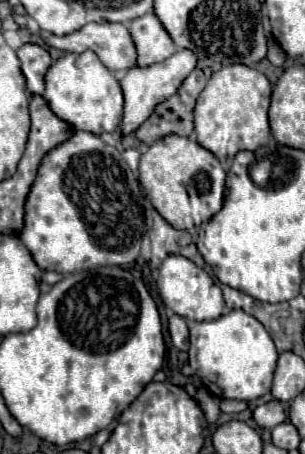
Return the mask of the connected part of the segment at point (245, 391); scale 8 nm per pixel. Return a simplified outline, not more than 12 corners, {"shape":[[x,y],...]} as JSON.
{"shape":[[232,309],[188,321],[188,363],[212,395],[270,391],[278,351]]}

